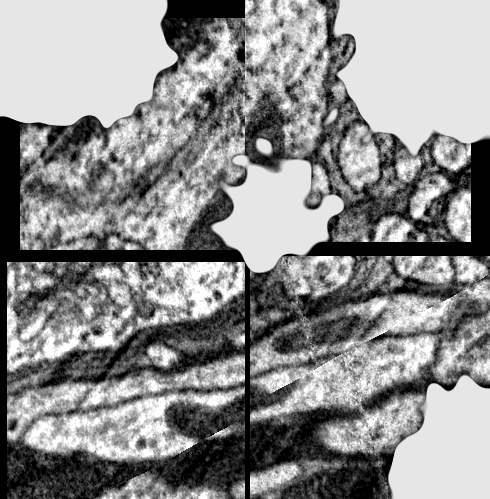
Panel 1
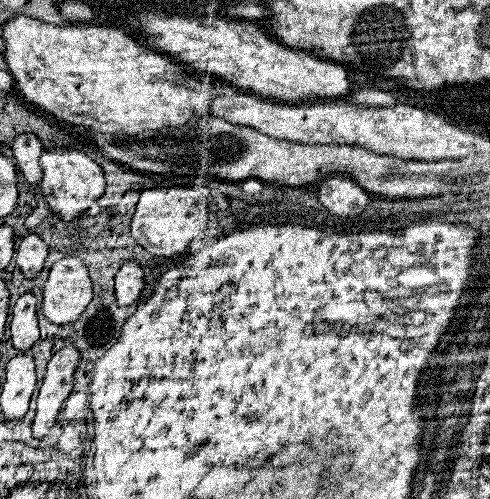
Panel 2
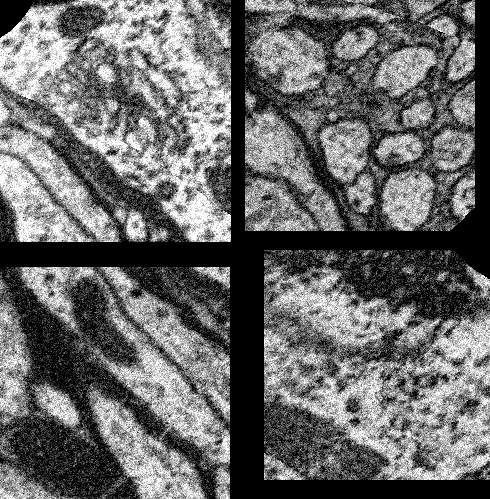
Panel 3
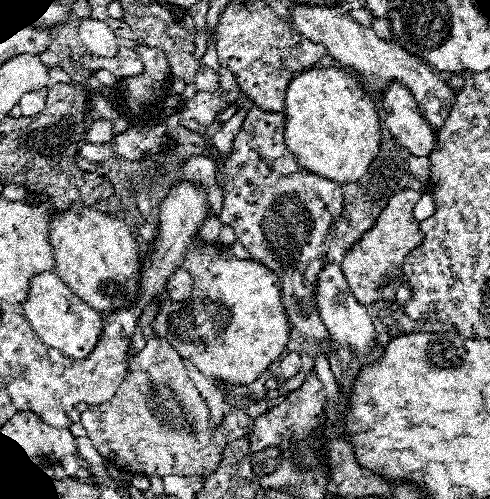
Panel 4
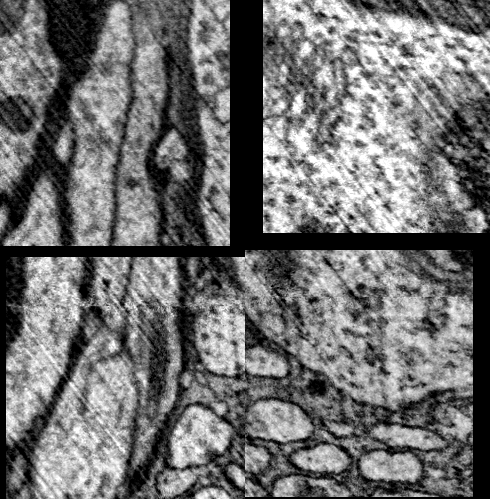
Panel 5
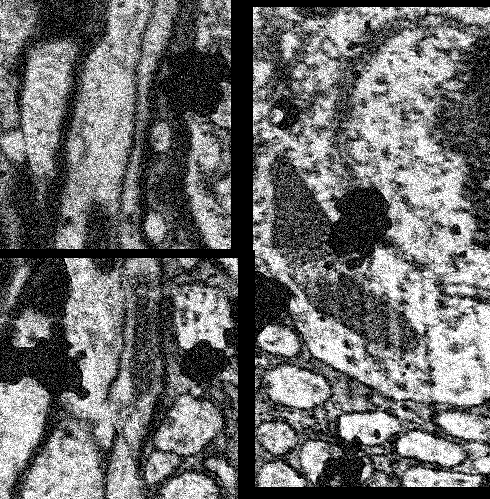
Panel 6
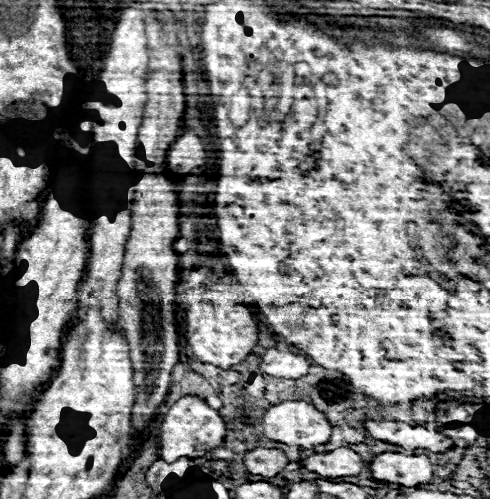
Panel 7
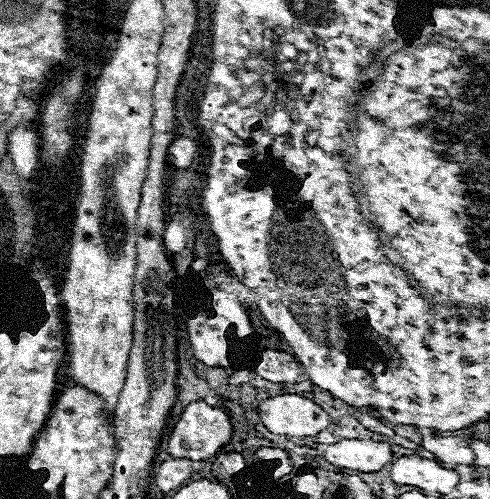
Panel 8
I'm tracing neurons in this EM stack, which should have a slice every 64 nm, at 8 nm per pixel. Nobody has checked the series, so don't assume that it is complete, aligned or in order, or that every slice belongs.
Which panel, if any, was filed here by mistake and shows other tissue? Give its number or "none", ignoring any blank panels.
4

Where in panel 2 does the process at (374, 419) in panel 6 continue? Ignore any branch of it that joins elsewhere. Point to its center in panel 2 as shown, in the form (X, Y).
(24, 331)

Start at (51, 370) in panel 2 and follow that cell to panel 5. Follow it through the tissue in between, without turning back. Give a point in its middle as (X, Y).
(399, 438)

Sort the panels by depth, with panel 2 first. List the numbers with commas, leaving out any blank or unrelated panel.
2, 7, 5, 3, 1, 8, 6

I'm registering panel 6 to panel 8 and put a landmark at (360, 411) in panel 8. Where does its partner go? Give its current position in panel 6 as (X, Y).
(363, 385)

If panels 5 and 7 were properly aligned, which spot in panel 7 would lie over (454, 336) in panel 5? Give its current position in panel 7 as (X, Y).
(471, 338)

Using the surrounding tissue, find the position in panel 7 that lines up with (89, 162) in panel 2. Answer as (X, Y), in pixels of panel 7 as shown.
(168, 411)

